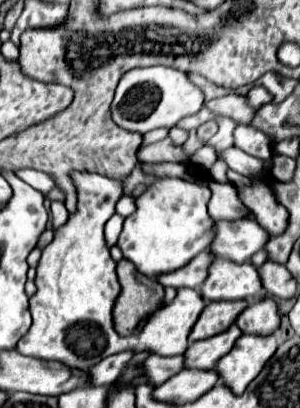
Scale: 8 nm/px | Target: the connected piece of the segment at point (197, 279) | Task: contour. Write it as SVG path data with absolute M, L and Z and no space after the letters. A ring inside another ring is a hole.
M209 250L201 252L199 256L195 256L195 260L191 260L191 264L187 264L187 268L179 268L179 272L159 276L157 282L171 288L201 288L201 284L207 278L211 262L213 254Z

